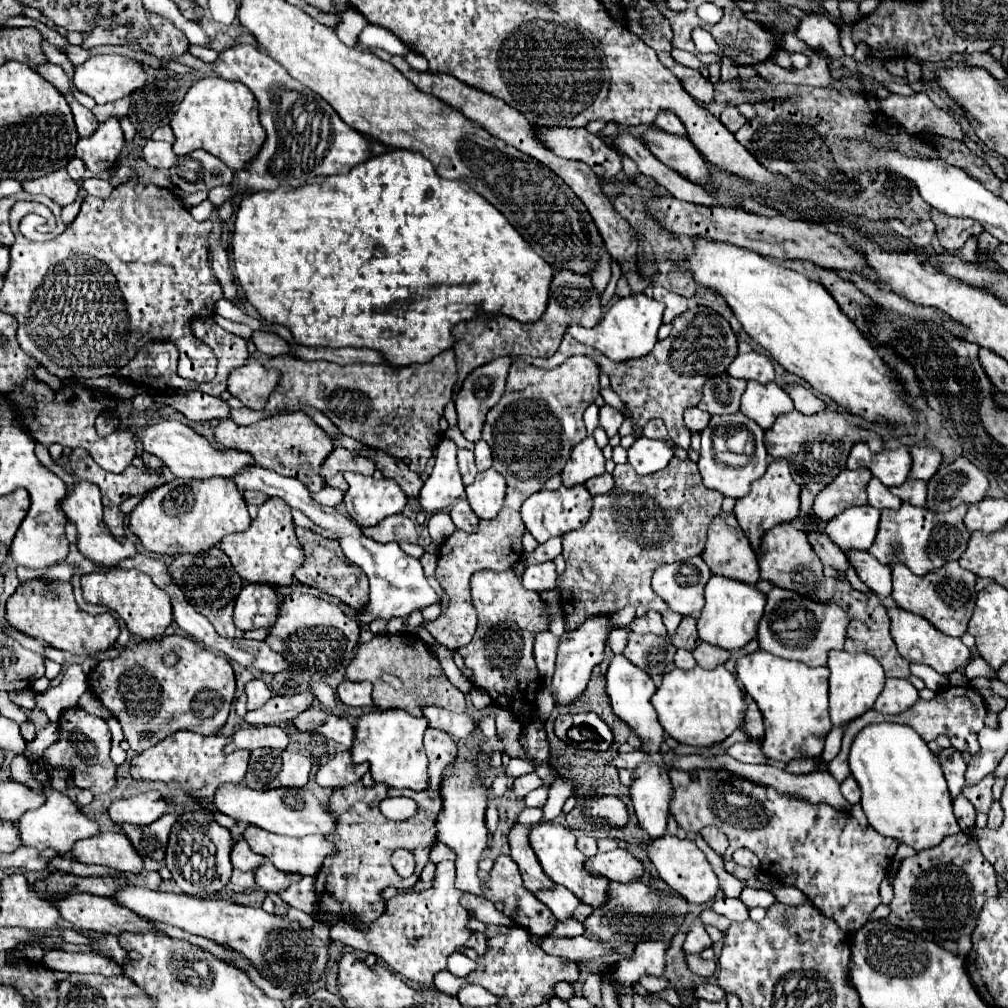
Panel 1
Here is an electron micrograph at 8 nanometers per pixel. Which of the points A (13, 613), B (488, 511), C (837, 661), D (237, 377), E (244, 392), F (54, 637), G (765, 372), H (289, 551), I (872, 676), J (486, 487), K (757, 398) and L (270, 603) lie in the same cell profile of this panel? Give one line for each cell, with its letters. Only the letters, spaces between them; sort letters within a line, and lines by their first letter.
A F
B J
C I
D E
G
H
K
L

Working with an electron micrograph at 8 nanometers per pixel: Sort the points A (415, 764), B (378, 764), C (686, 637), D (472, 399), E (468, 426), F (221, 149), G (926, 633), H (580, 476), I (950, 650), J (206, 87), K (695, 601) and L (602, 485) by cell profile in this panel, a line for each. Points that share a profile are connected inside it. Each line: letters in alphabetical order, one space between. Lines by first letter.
A B
C
D E
F J
G I
H
K
L

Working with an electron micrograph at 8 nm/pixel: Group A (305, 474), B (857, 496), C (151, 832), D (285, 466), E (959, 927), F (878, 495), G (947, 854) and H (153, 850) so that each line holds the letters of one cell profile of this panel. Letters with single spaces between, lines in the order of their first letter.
A D
B
C H
E G
F

